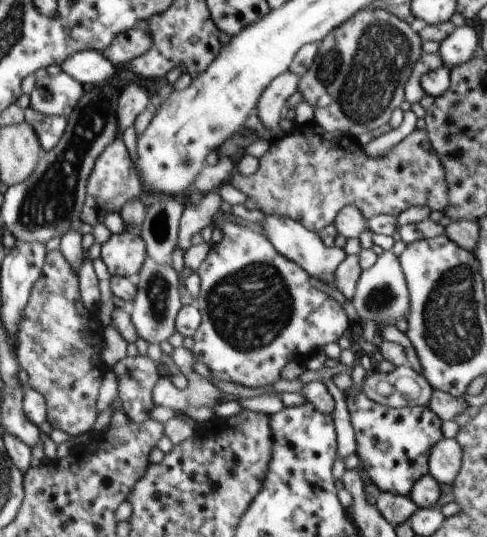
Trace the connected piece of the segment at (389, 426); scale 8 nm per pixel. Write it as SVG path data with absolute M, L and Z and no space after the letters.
M358 386L354 394L346 396L347 408L356 438L356 454L364 467L370 482L380 492L390 492L396 496L410 496L410 490L417 480L429 474L430 450L443 439L441 418L428 406L390 408L370 400Z

